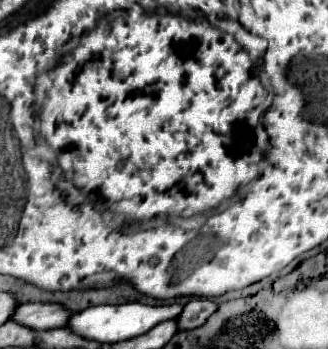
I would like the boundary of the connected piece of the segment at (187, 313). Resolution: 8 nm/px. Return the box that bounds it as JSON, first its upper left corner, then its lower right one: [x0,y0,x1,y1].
[175,299,217,331]

